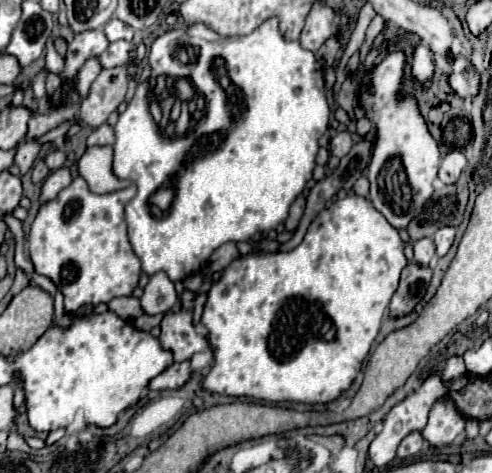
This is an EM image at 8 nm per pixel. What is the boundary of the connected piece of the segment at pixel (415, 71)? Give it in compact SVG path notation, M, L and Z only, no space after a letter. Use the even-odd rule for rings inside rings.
M416 44L414 52L412 52L412 60L410 60L410 76L414 80L422 82L424 86L428 86L430 78L432 78L432 72L434 72L432 52L426 46Z

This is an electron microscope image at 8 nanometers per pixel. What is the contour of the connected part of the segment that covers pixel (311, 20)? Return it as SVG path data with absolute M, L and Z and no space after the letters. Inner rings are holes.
M316 2L306 16L306 26L300 36L302 48L316 52L334 34L336 12L326 2Z

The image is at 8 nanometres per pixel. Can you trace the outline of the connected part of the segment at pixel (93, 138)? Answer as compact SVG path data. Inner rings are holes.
M110 124L98 126L88 136L88 146L106 146L106 144L114 144L114 128Z

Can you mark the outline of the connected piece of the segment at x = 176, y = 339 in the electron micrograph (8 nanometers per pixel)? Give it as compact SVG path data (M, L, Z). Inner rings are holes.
M178 310L166 314L160 322L160 344L164 350L170 350L174 362L184 362L192 354L208 350L208 340L198 336L192 326L192 314L188 310Z

